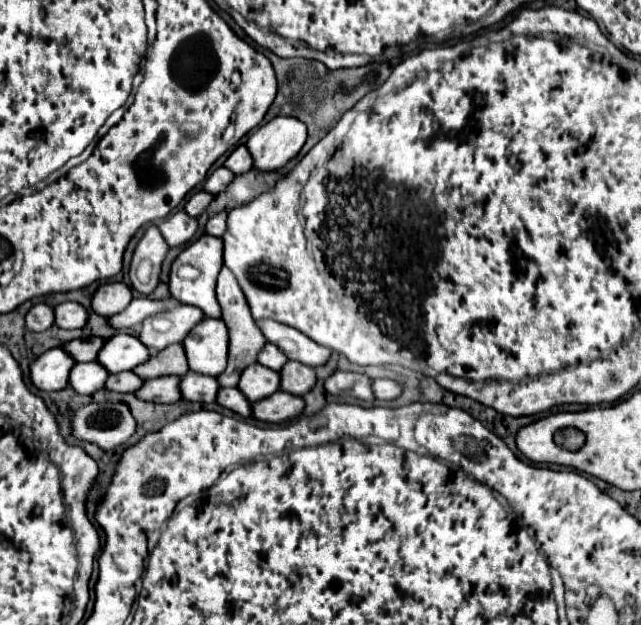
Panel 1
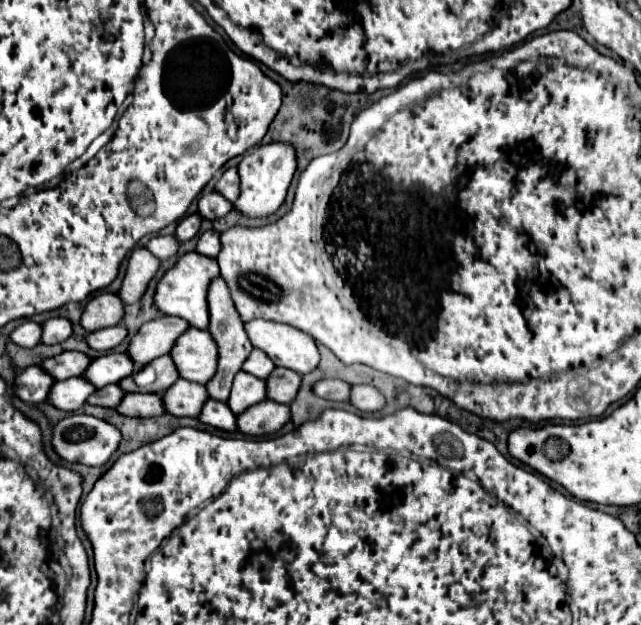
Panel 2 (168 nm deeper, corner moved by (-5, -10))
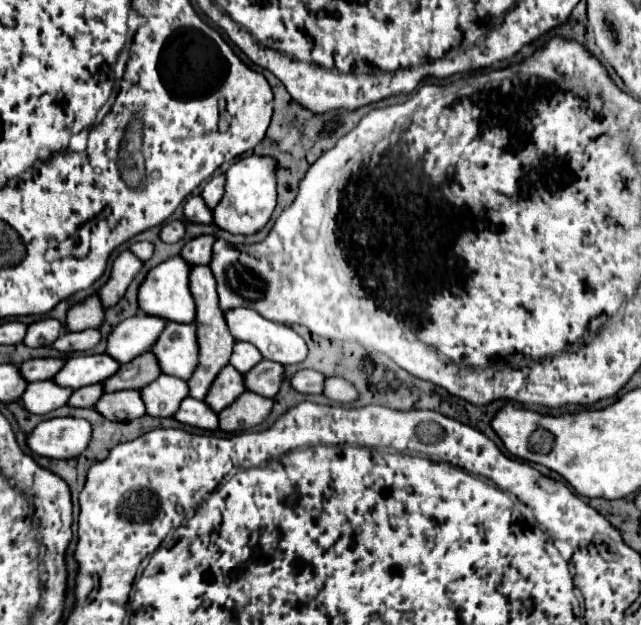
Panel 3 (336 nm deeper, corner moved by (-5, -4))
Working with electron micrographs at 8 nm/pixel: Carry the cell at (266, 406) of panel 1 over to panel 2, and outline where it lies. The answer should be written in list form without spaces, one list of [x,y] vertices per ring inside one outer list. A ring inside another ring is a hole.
[[[266,399],[264,403],[252,405],[248,411],[238,415],[240,431],[246,435],[270,435],[280,431],[290,421],[290,407]]]

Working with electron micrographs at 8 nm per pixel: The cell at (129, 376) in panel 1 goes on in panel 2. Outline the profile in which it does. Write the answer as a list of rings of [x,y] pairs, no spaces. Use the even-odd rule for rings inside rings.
[[[112,383],[108,387],[102,387],[102,389],[94,391],[88,397],[88,403],[90,405],[102,405],[102,407],[118,407],[120,401],[124,399],[124,395],[126,395],[126,391],[120,385]]]

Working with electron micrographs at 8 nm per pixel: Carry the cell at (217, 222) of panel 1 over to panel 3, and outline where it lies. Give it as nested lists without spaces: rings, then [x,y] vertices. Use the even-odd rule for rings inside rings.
[[[200,235],[184,245],[184,249],[180,251],[180,257],[186,263],[190,263],[192,267],[194,265],[208,265],[210,255],[212,255],[212,245],[214,245],[214,237]]]

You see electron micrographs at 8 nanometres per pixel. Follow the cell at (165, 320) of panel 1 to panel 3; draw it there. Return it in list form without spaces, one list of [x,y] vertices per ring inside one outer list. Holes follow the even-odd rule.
[[[134,315],[118,323],[106,341],[106,353],[118,363],[128,363],[136,355],[148,351],[152,341],[164,329],[166,321],[148,315]]]

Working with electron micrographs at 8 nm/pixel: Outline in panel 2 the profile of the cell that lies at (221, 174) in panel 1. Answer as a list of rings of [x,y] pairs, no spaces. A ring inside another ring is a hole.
[[[212,191],[208,195],[204,195],[200,201],[198,201],[198,211],[204,219],[218,219],[218,217],[224,217],[228,211],[232,209],[232,203],[226,201],[218,191]]]

